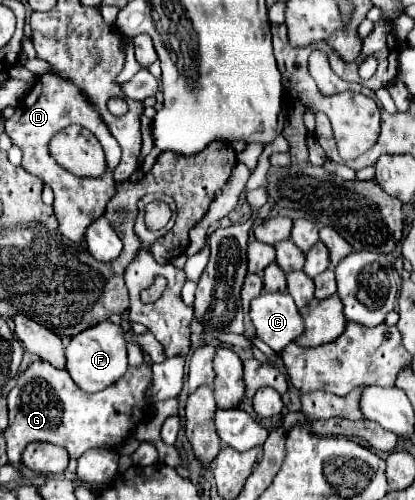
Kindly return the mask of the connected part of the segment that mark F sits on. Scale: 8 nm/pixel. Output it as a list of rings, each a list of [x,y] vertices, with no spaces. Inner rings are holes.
[[[102,321],[94,327],[84,329],[82,333],[74,335],[66,347],[66,371],[70,373],[72,381],[88,393],[106,389],[114,381],[118,381],[128,369],[128,357],[126,357],[126,341],[124,341],[124,329],[120,325],[114,325],[112,321]]]

